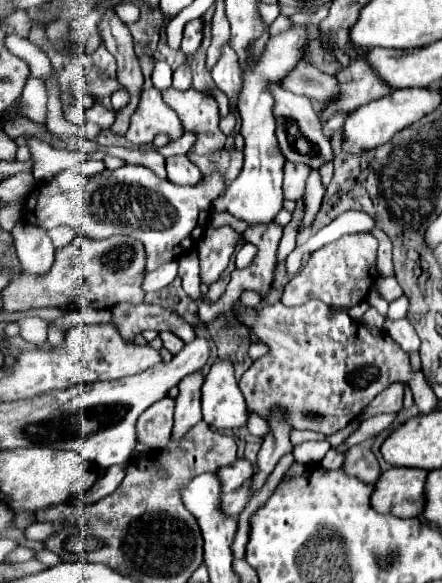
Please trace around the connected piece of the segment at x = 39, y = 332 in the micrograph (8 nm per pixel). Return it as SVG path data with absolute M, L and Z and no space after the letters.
M25 317L18 321L20 335L36 347L47 341L48 323L38 317Z

